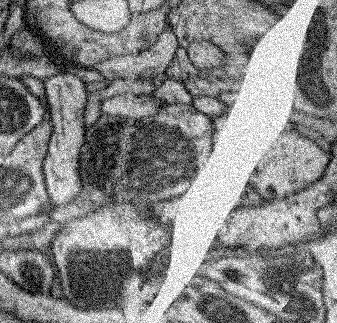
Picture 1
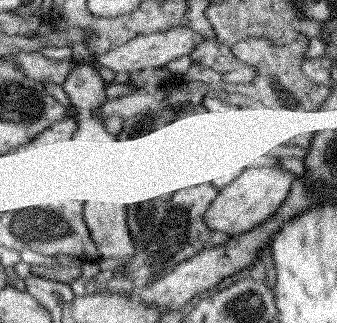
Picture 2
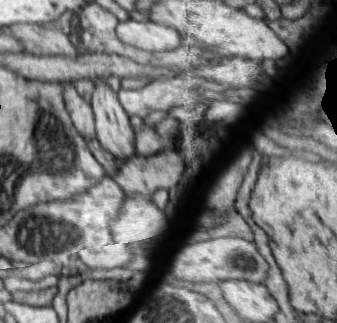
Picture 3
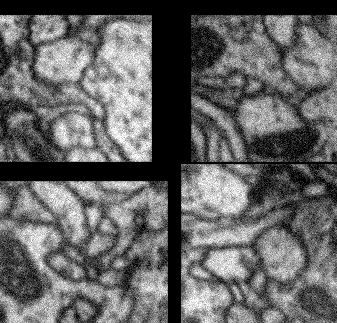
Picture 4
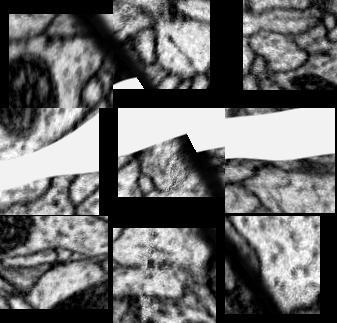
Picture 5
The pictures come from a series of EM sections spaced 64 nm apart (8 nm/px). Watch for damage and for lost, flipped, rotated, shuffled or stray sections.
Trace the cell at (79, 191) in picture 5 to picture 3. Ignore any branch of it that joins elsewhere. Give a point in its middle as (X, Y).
(103, 157)

